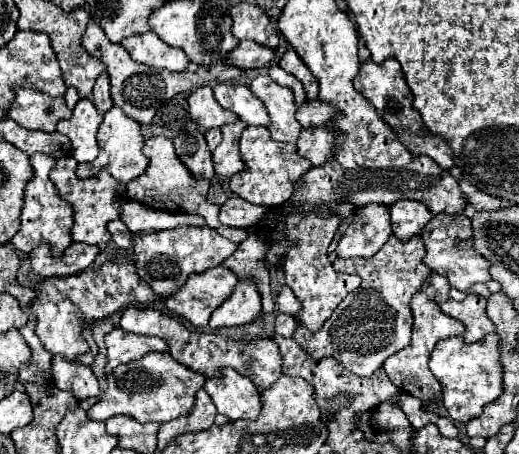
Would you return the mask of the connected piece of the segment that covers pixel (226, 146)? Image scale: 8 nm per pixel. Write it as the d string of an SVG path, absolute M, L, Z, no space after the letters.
M237 120L235 124L223 124L221 126L223 140L213 152L213 164L215 164L217 180L229 178L235 172L241 172L243 162L239 158L239 138L241 138L241 132L245 128L247 128L247 124L243 120Z

